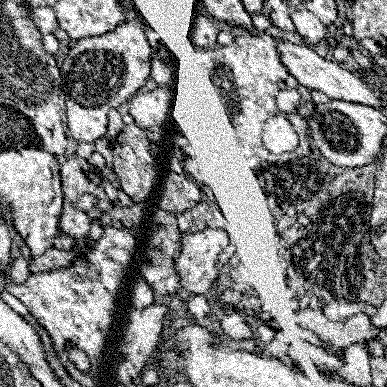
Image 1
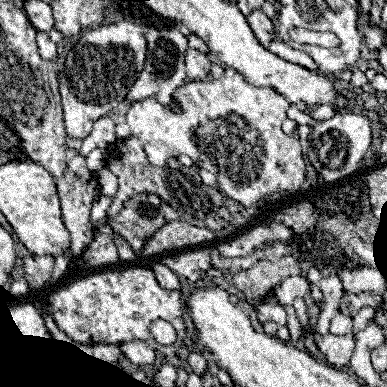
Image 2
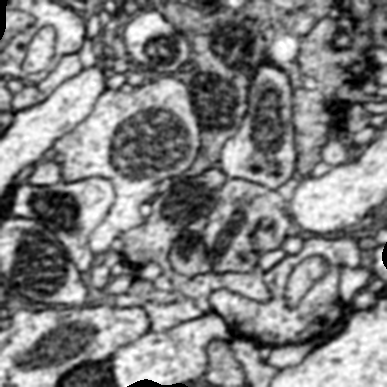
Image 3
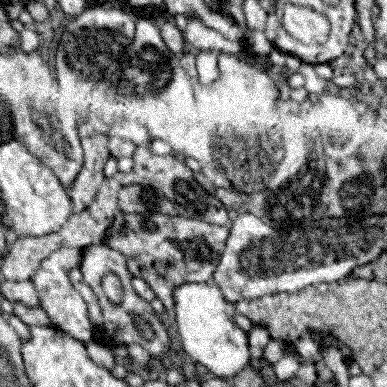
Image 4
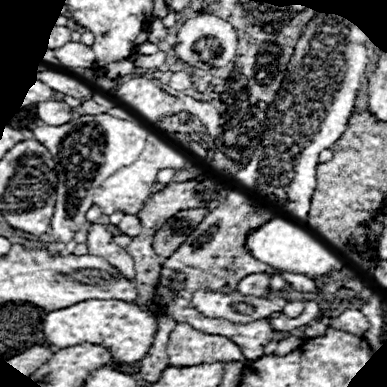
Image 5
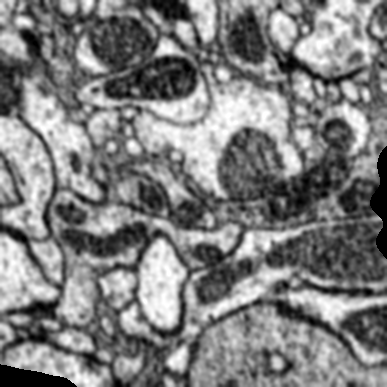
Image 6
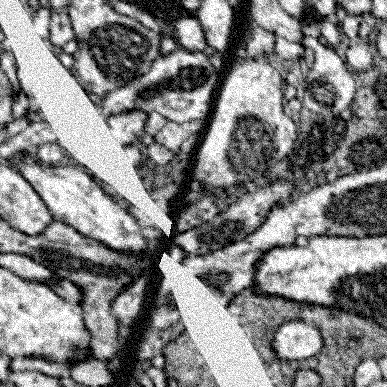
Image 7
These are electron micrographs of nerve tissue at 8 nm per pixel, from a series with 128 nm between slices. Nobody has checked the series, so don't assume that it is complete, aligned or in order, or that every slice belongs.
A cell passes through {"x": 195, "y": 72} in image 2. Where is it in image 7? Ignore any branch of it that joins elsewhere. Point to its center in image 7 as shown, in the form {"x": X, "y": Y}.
{"x": 188, "y": 32}

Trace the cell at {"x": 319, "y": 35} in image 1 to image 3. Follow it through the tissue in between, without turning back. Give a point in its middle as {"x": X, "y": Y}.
{"x": 40, "y": 51}

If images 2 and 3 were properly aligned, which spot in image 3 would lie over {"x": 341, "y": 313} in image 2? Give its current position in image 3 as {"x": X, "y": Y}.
{"x": 359, "y": 69}

